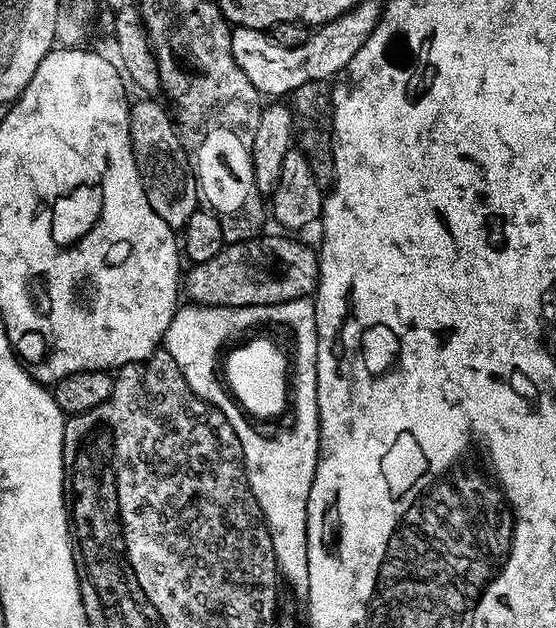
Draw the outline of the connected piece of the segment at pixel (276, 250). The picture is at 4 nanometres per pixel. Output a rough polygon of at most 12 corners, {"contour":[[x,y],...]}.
{"contour":[[291,236],[233,241],[186,273],[197,305],[311,298],[317,250]]}

